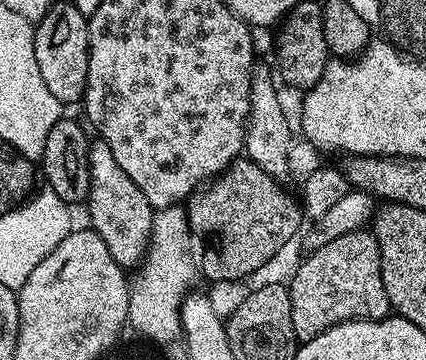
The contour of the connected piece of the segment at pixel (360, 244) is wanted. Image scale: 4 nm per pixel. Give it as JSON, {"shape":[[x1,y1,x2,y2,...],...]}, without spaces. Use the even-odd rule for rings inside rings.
{"shape":[[368,229,347,232,331,244,312,251,287,286,291,296,291,320,299,340,314,338,344,322,390,317,387,288,383,288,381,253,377,238]]}

